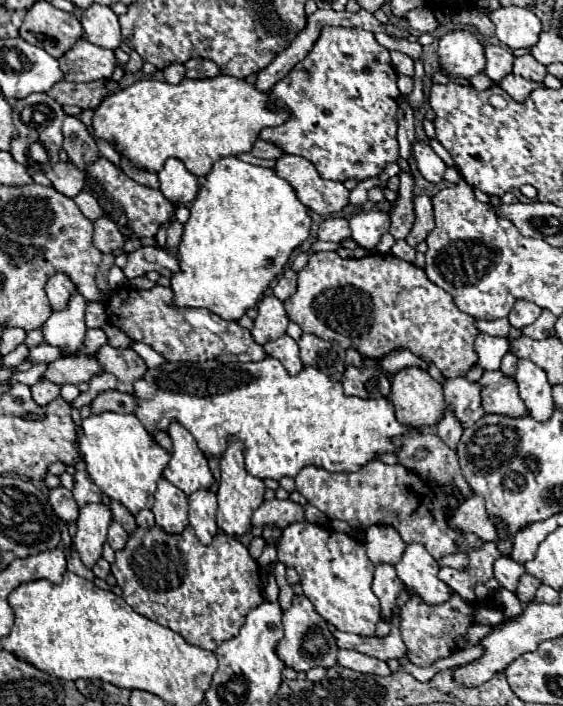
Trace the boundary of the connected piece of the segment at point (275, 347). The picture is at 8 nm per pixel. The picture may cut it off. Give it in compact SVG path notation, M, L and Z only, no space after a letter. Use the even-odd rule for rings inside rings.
M287 334L277 338L277 340L273 340L273 342L267 342L263 348L265 348L265 352L269 356L277 358L291 376L295 376L295 374L299 374L303 370L303 364L299 360L299 346Z

